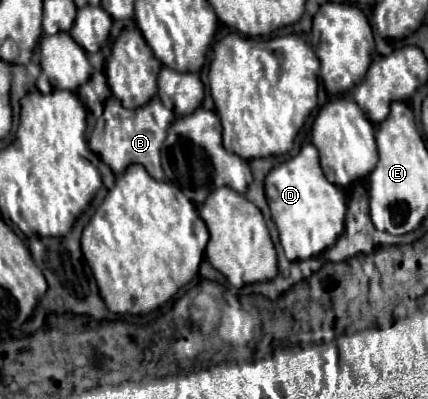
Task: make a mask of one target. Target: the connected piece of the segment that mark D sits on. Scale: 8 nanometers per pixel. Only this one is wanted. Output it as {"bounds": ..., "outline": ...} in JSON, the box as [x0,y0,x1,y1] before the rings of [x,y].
{"bounds":[265,144,347,260],"outline":[[[303,144],[301,152],[297,156],[293,156],[291,160],[283,162],[281,166],[273,168],[267,174],[265,196],[267,196],[273,220],[277,224],[279,240],[281,240],[281,246],[285,250],[287,260],[305,260],[305,258],[311,258],[311,256],[319,256],[325,248],[333,246],[343,232],[345,210],[347,210],[345,192],[339,186],[327,182],[327,178],[323,176],[323,170],[319,166],[319,152],[317,152],[317,148],[313,148],[313,144]]]}

